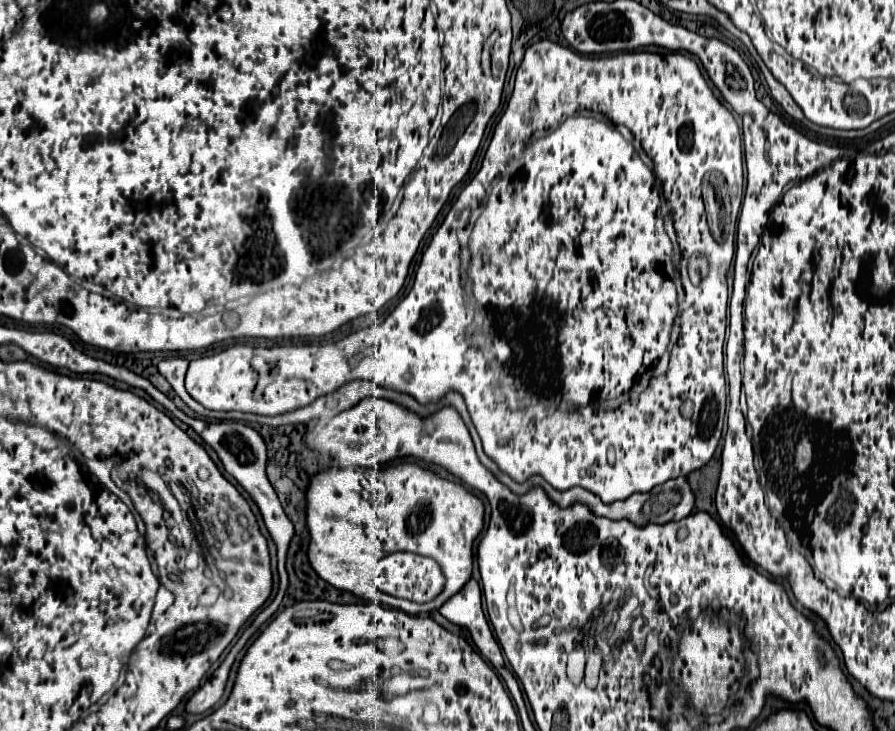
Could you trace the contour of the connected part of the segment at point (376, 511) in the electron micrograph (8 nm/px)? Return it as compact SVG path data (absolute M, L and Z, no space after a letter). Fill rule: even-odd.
M401 461L375 468L351 467L351 469L337 469L329 467L309 477L309 485L305 491L307 499L307 529L309 529L309 563L315 569L315 573L327 581L329 585L349 591L357 597L401 609L409 615L419 615L427 611L439 609L445 601L449 601L455 593L463 589L463 585L471 579L473 573L473 543L483 531L483 517L485 507L479 497L475 497L463 483L457 481L443 481L435 471L421 467L413 461ZM393 551L415 551L427 557L433 557L447 579L447 585L439 597L433 601L419 605L405 599L393 599L381 589L375 589L373 585L373 567L379 559Z

